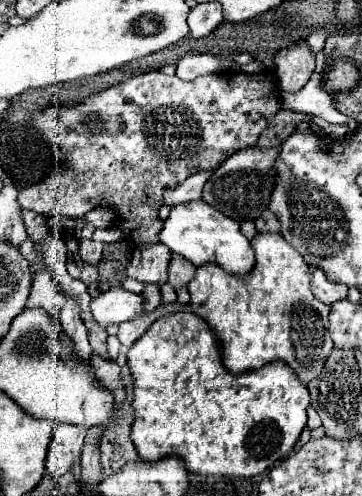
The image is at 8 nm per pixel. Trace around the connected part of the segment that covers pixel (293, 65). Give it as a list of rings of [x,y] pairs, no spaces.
[[[302,39],[280,49],[274,57],[274,65],[282,91],[300,91],[314,73],[316,55],[312,53],[308,41]]]

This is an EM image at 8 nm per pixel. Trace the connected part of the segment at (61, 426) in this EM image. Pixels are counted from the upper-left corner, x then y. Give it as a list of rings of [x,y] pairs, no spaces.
[[[58,423],[54,439],[48,449],[46,469],[50,475],[60,477],[72,469],[72,463],[80,459],[86,439],[86,429],[72,423]]]

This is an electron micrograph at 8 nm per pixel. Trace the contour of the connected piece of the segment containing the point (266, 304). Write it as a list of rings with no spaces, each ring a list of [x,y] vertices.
[[[258,233],[250,241],[256,263],[246,279],[234,277],[232,273],[224,271],[216,263],[206,263],[198,267],[196,277],[188,285],[190,289],[190,311],[200,315],[210,323],[210,327],[216,331],[220,347],[222,347],[222,363],[232,373],[252,371],[260,369],[266,363],[272,361],[284,361],[288,363],[302,383],[308,383],[310,379],[318,377],[334,343],[328,335],[328,315],[330,307],[318,301],[310,291],[310,267],[304,263],[300,253],[292,249],[280,235],[272,233]]]

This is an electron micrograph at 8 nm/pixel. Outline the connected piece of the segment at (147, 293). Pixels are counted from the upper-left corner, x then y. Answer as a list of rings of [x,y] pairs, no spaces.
[[[148,283],[148,285],[144,287],[144,297],[148,299],[148,303],[146,303],[146,311],[156,309],[156,307],[160,305],[160,301],[162,301],[162,297],[160,297],[160,285],[156,285],[156,283]]]

